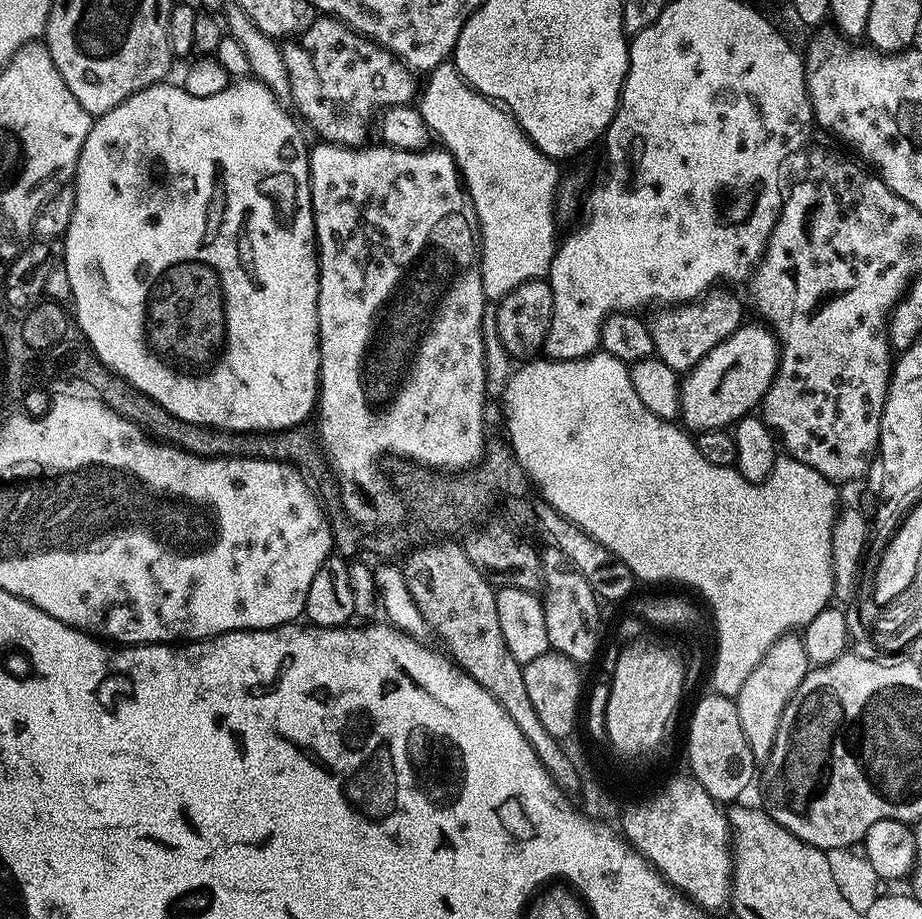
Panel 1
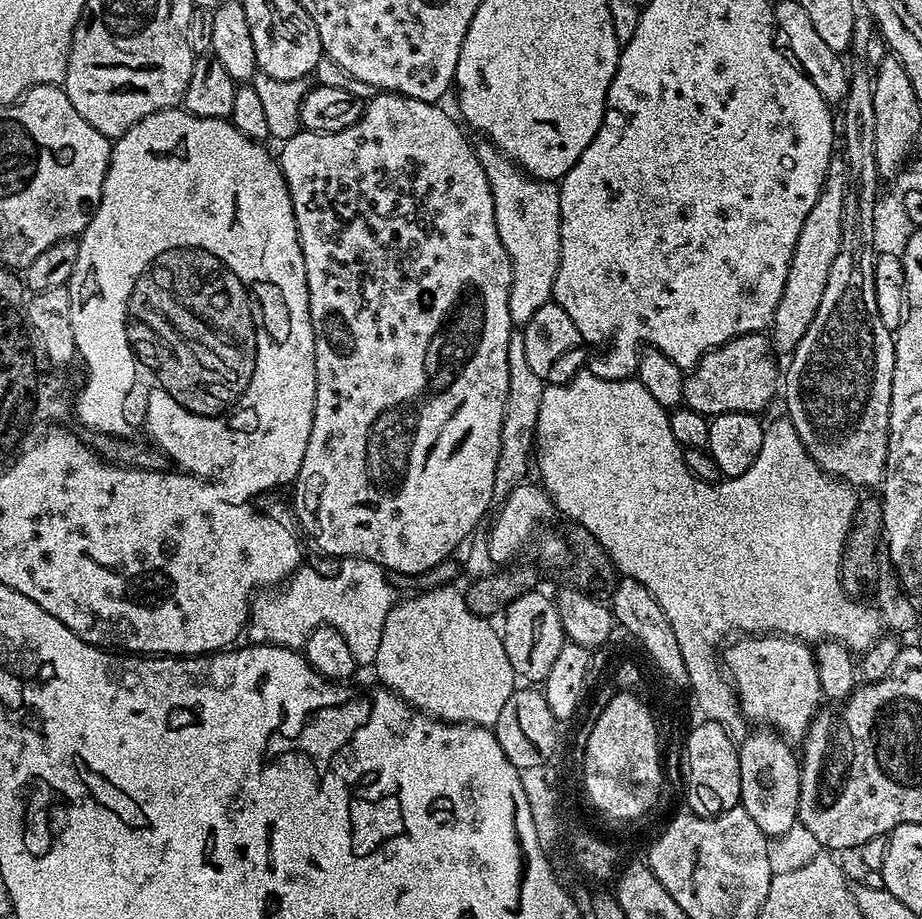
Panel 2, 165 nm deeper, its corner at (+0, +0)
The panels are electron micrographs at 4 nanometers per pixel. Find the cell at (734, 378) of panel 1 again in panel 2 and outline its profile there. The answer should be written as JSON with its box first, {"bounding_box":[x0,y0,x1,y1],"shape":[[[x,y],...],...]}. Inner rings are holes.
{"bounding_box":[770,158,849,353],"shape":[[[840,158],[833,159],[822,190],[814,206],[810,206],[810,214],[806,214],[806,222],[802,222],[802,234],[798,234],[792,251],[792,265],[788,268],[784,293],[770,325],[770,339],[777,353],[793,352],[802,334],[806,334],[810,322],[814,322],[814,314],[822,302],[822,294],[830,278],[830,266],[842,251],[840,243],[842,242],[843,202],[849,191],[848,178],[845,161]]]}

